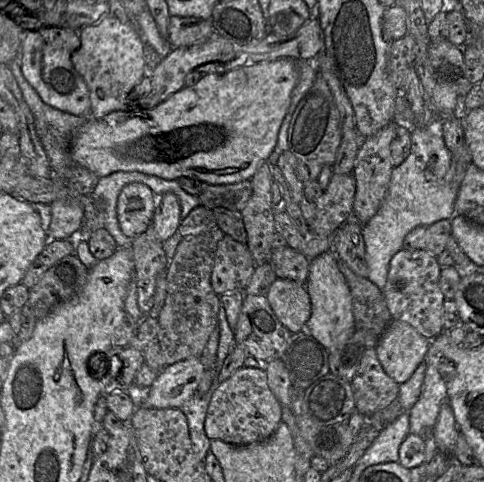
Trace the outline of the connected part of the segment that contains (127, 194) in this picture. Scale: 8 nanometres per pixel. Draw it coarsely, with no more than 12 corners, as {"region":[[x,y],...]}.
{"region":[[145,185],[120,191],[116,212],[133,240],[151,225],[157,197]]}

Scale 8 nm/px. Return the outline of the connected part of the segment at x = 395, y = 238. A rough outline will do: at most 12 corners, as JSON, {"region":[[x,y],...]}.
{"region":[[442,121],[411,128],[407,159],[362,226],[367,278],[384,290],[415,227],[456,214]]}

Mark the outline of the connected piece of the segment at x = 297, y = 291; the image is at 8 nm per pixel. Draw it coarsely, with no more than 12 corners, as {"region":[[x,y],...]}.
{"region":[[277,278],[265,296],[292,334],[311,316],[305,284]]}

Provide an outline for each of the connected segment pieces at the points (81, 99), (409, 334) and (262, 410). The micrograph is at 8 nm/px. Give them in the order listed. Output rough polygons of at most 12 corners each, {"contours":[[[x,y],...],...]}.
{"contours":[[[80,29],[26,31],[23,76],[42,101],[89,114],[89,90],[71,63]],[[392,319],[375,349],[402,384],[425,361],[430,340]],[[241,367],[219,383],[204,422],[210,440],[268,439],[282,406],[266,372]]]}

